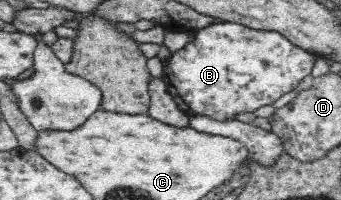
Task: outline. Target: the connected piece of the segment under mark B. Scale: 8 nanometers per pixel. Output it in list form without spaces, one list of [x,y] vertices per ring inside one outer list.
[[[218,20],[218,22],[209,24],[208,26],[198,30],[195,36],[192,37],[191,42],[188,42],[185,48],[182,48],[180,52],[171,56],[166,63],[163,64],[164,68],[162,79],[164,83],[166,83],[166,88],[168,89],[170,95],[172,95],[172,99],[176,101],[176,105],[178,105],[182,111],[192,115],[202,114],[210,116],[212,119],[216,120],[226,120],[229,118],[235,118],[234,115],[239,112],[253,112],[253,110],[260,108],[260,106],[270,105],[274,102],[274,100],[280,98],[282,94],[286,94],[286,92],[293,90],[297,84],[300,84],[300,81],[303,78],[306,78],[306,76],[311,74],[314,62],[318,57],[321,56],[316,56],[312,52],[299,48],[298,46],[292,44],[292,42],[289,42],[283,34],[280,34],[279,32],[262,32],[262,30],[258,32],[258,30],[250,30],[250,28],[244,26],[243,24]]]

